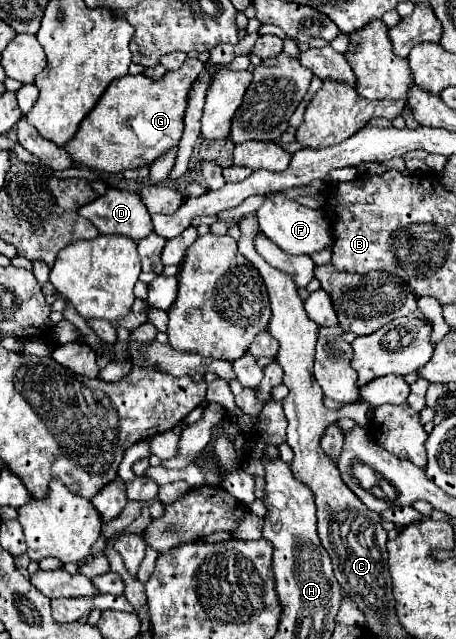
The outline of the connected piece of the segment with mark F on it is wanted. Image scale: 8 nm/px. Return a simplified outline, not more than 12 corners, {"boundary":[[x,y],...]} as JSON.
{"boundary":[[265,194],[261,232],[289,254],[331,242],[325,212]]}

